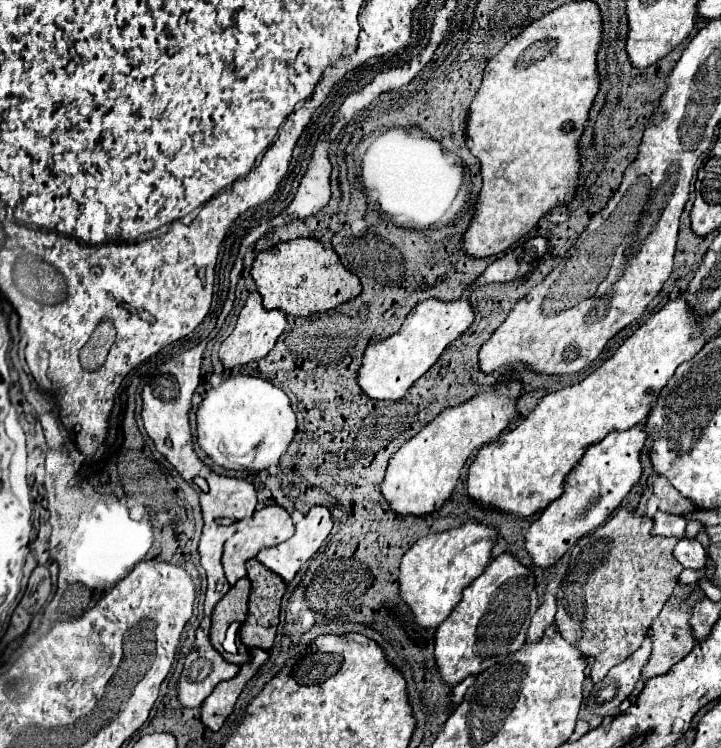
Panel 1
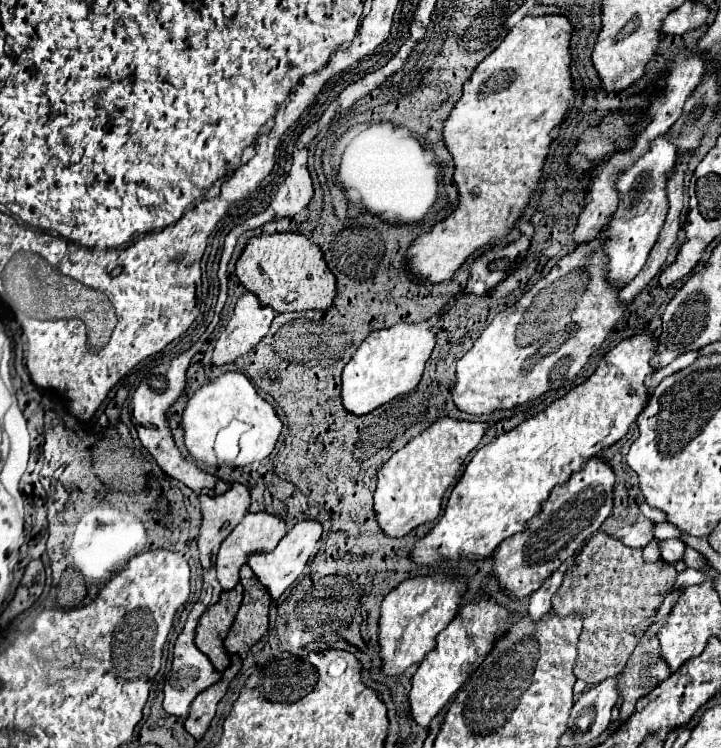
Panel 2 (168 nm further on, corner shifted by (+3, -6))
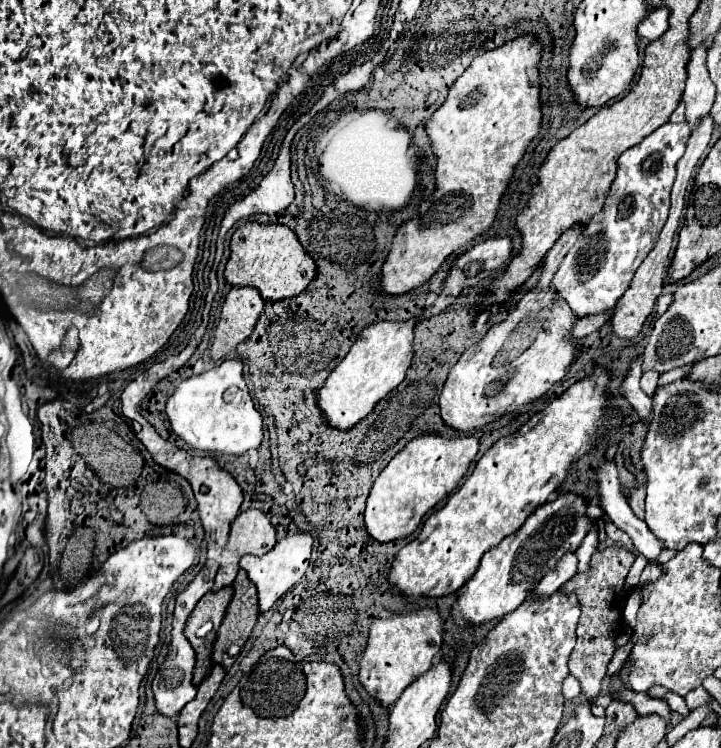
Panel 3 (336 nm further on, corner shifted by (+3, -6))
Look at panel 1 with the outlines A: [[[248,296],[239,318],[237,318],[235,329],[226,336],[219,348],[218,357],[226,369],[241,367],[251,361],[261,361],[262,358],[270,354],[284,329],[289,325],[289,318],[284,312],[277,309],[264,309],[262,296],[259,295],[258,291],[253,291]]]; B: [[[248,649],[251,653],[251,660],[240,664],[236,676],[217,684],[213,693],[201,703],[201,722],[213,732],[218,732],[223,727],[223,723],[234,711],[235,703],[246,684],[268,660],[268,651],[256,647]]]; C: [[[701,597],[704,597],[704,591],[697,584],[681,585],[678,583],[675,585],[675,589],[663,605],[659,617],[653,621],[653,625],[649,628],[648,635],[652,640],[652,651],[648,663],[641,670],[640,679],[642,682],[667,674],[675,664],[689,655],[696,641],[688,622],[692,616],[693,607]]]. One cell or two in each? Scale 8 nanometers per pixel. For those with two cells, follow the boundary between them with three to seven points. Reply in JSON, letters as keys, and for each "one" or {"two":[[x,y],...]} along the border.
{"A":"one","B":"one","C":"one"}

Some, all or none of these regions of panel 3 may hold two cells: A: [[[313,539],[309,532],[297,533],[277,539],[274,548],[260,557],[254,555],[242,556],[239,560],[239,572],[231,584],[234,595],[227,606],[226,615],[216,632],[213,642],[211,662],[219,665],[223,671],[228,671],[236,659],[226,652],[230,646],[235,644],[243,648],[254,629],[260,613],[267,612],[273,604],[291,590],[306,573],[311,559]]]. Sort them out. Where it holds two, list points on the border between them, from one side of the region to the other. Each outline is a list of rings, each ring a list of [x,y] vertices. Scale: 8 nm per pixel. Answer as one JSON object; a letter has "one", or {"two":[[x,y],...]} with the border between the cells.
{"A":{"two":[[239,569],[241,568],[255,585],[257,605],[261,612]]}}

